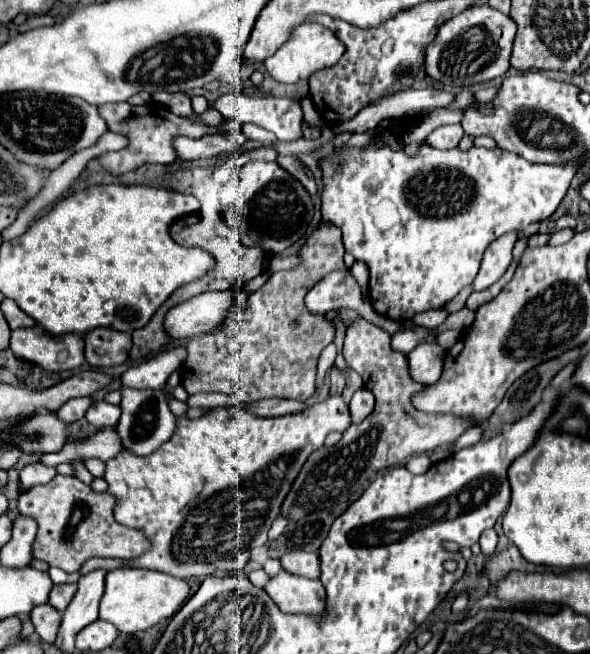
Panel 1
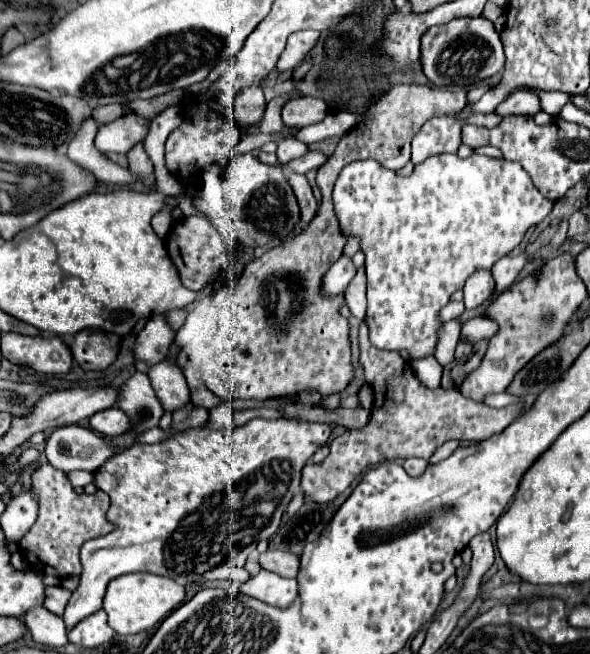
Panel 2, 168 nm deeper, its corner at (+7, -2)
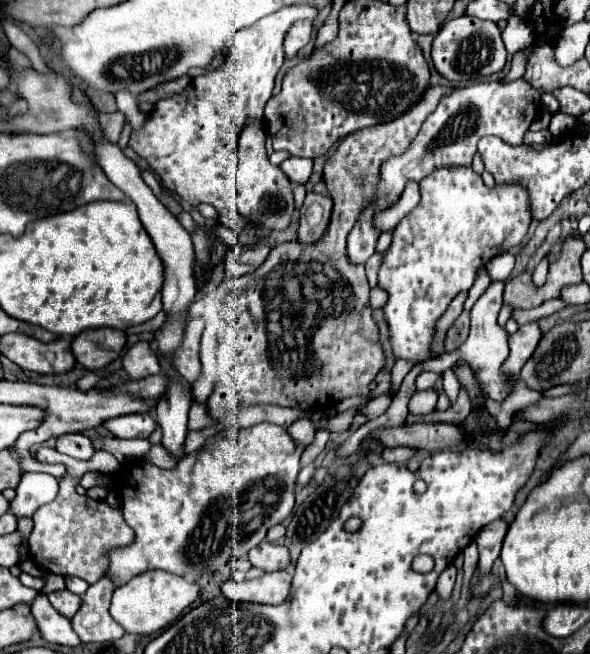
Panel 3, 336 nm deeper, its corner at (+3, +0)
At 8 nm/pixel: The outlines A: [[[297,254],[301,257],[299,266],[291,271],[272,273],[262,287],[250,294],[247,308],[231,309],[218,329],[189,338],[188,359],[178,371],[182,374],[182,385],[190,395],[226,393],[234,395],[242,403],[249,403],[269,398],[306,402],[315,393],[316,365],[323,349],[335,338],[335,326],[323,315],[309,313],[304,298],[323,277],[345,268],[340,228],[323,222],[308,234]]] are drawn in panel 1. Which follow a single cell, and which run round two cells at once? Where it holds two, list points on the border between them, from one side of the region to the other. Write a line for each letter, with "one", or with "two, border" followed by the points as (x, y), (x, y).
A: one

